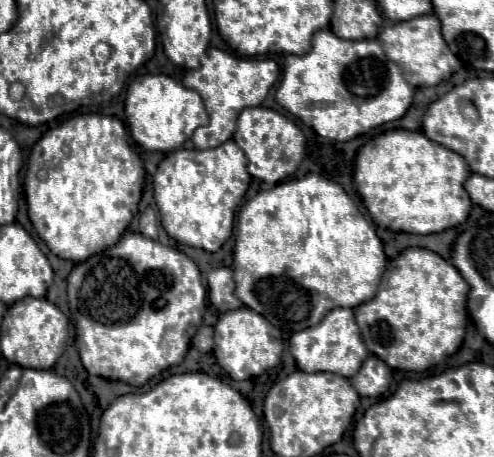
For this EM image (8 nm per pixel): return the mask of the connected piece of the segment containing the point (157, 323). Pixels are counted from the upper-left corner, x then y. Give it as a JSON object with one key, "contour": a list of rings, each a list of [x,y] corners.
{"contour":[[[127,231],[121,241],[109,249],[105,249],[103,253],[97,253],[93,255],[91,259],[83,261],[83,263],[77,263],[73,267],[73,271],[69,273],[69,287],[67,287],[67,293],[69,293],[69,309],[71,309],[71,315],[73,315],[73,321],[75,321],[75,327],[77,327],[77,339],[75,339],[75,345],[79,349],[79,357],[81,357],[81,363],[83,367],[91,373],[91,375],[99,375],[99,377],[105,377],[105,379],[115,379],[115,381],[125,381],[125,383],[131,383],[131,385],[145,385],[151,377],[159,375],[161,371],[165,371],[167,367],[171,365],[179,365],[189,349],[189,341],[191,337],[195,335],[197,327],[201,325],[201,307],[205,307],[205,287],[201,285],[201,273],[197,269],[197,265],[185,255],[181,253],[179,249],[175,247],[167,247],[167,245],[161,245],[159,241],[153,241],[141,233],[131,233]]]}

